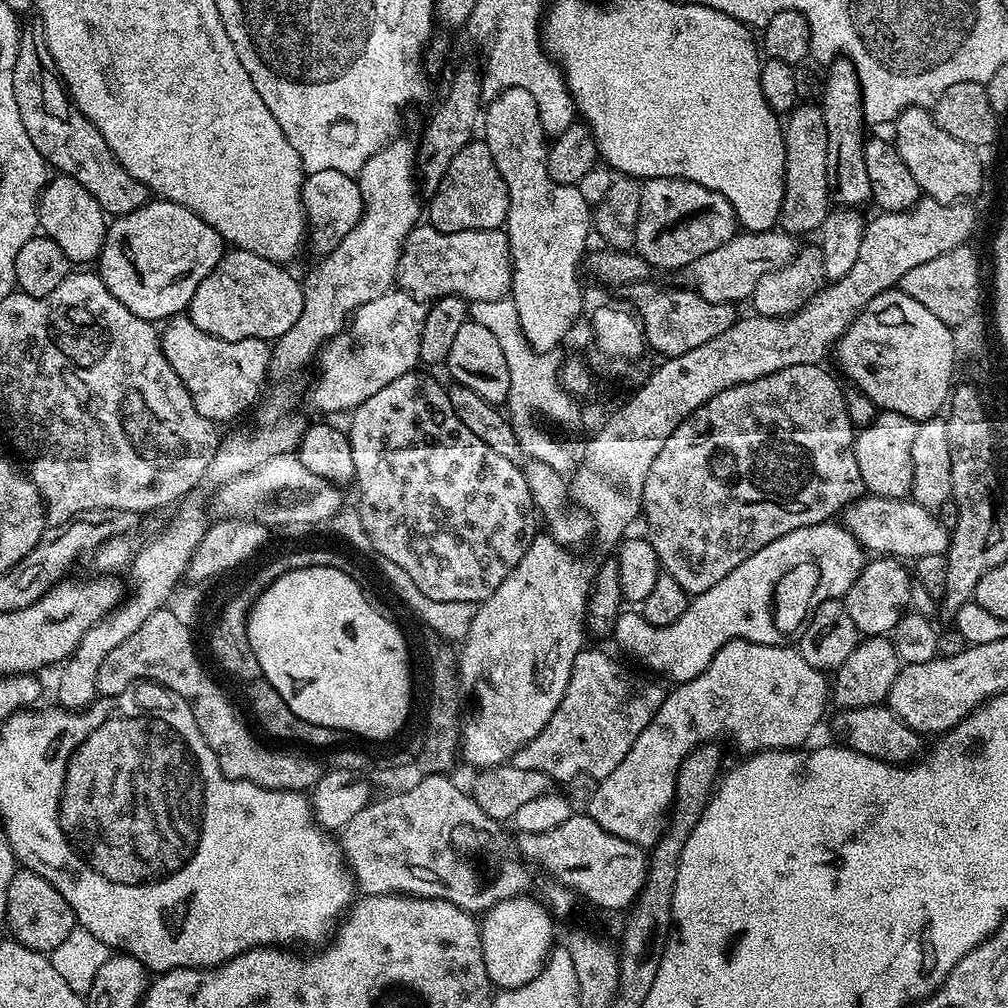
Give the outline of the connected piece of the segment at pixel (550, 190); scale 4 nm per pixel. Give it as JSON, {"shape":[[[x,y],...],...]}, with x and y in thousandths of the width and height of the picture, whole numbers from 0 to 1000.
{"shape":[[[503,87],[487,96],[478,111],[478,138],[490,153],[490,165],[502,181],[504,189],[504,247],[508,257],[508,284],[506,296],[514,308],[514,319],[524,342],[532,349],[553,346],[567,320],[576,316],[579,308],[579,292],[575,282],[577,259],[581,254],[583,230],[588,229],[588,203],[577,196],[569,183],[552,183],[544,172],[544,143],[534,117],[534,105],[530,105],[530,93],[517,87]]]}

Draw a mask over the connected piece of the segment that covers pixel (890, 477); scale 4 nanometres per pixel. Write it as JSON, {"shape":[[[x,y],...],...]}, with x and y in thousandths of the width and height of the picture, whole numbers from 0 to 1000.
{"shape":[[[874,408],[859,424],[849,429],[847,454],[851,454],[851,470],[864,491],[888,496],[898,495],[905,487],[907,462],[903,446],[907,442],[910,418],[890,409]]]}

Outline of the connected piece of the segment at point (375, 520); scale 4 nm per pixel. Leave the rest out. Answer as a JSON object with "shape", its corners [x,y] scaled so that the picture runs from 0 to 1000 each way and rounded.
{"shape":[[[410,367],[399,371],[399,375],[391,375],[387,383],[379,383],[375,391],[363,395],[363,399],[350,405],[347,410],[349,418],[343,421],[343,428],[347,446],[351,446],[351,466],[353,467],[351,480],[352,483],[357,483],[355,511],[361,528],[369,539],[368,547],[373,548],[372,551],[376,554],[387,554],[391,562],[403,565],[403,569],[407,569],[407,577],[411,577],[411,581],[415,581],[415,585],[419,585],[423,593],[431,597],[466,597],[475,600],[477,595],[486,593],[486,589],[490,589],[490,585],[498,581],[506,565],[510,565],[510,562],[518,558],[518,550],[522,550],[529,534],[534,531],[532,499],[528,496],[526,482],[522,482],[522,474],[517,461],[506,454],[498,454],[498,450],[486,446],[486,442],[482,442],[482,438],[478,438],[478,435],[471,433],[459,421],[458,415],[450,411],[450,403],[446,403],[444,385],[437,382],[431,374],[417,368]]]}

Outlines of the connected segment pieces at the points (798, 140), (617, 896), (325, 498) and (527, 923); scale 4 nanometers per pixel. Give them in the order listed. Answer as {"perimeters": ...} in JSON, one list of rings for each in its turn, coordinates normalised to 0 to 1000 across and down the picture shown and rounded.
{"perimeters":[[[[794,101],[781,112],[778,129],[778,195],[774,205],[773,225],[791,236],[801,230],[809,231],[823,211],[823,191],[820,181],[819,124],[814,104]]],[[[569,808],[565,812],[562,812],[562,815],[558,815],[558,819],[554,819],[550,823],[542,823],[538,827],[515,826],[511,830],[510,836],[517,853],[528,859],[533,857],[538,864],[548,868],[545,870],[551,876],[562,878],[571,886],[572,890],[579,892],[580,889],[585,896],[592,897],[595,901],[604,901],[607,905],[616,904],[615,906],[618,906],[626,901],[641,875],[643,849],[640,842],[635,841],[632,837],[621,835],[621,831],[613,831],[609,827],[597,823],[597,819],[593,819],[593,815],[589,815],[589,812],[582,808],[576,808],[576,810]]],[[[285,448],[256,462],[256,466],[248,466],[248,470],[240,470],[228,478],[217,481],[214,488],[214,512],[228,516],[255,516],[267,525],[282,524],[285,520],[317,520],[328,517],[342,503],[341,492],[336,483],[323,474],[315,474],[315,470],[308,470],[304,462],[300,462],[297,451]]],[[[521,887],[494,895],[479,906],[475,914],[482,966],[493,981],[522,978],[540,961],[544,945],[550,939],[550,910],[535,892],[527,893],[526,890],[527,888]]]]}

